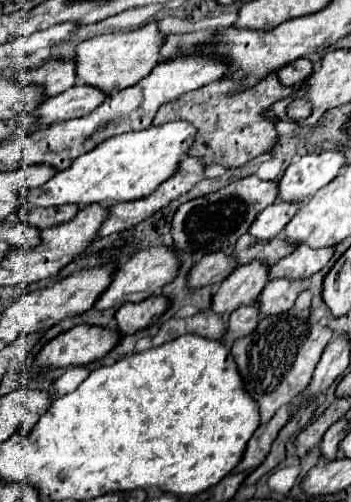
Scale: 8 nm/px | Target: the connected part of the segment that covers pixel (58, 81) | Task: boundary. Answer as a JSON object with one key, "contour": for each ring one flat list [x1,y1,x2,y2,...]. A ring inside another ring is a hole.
{"contour":[[50,59,46,61,42,67,28,71,28,73,20,73,18,79,24,85,42,85,46,89,48,97,54,97,70,87,76,85,78,75,74,75,74,59,64,61,64,59]]}

